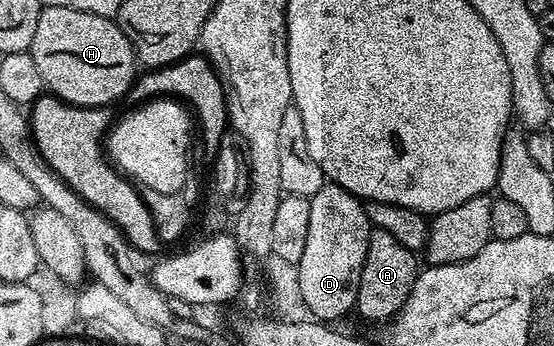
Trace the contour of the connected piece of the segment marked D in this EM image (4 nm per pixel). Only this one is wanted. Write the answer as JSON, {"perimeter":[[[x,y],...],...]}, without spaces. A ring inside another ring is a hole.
{"perimeter":[[[323,183],[315,196],[309,197],[312,215],[308,221],[308,243],[304,245],[304,255],[298,265],[300,294],[306,308],[315,321],[336,322],[341,316],[355,311],[360,286],[360,270],[368,254],[368,238],[372,231],[370,219],[366,217],[363,201],[344,190],[339,184]]]}

